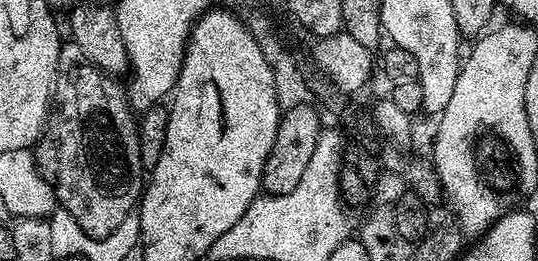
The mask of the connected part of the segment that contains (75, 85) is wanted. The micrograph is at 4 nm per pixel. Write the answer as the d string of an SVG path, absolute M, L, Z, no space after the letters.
M67 42L61 48L61 67L55 77L53 107L38 144L33 151L39 172L53 186L58 207L73 218L90 236L108 236L138 209L145 187L145 169L139 145L139 125L126 91L115 85L116 77L81 59L79 47Z

